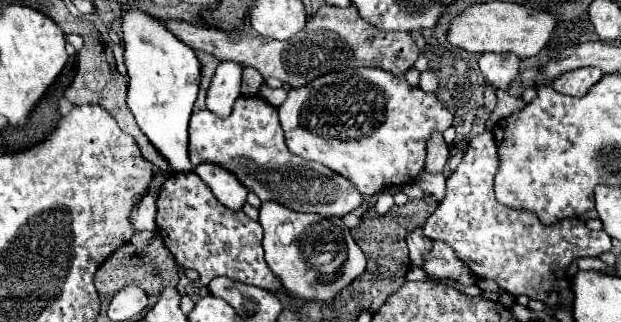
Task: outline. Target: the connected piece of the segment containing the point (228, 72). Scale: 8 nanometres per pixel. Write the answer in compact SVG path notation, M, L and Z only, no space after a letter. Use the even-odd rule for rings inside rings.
M223 61L207 91L207 109L219 117L231 115L235 99L241 95L241 81L243 81L243 65L235 61Z

